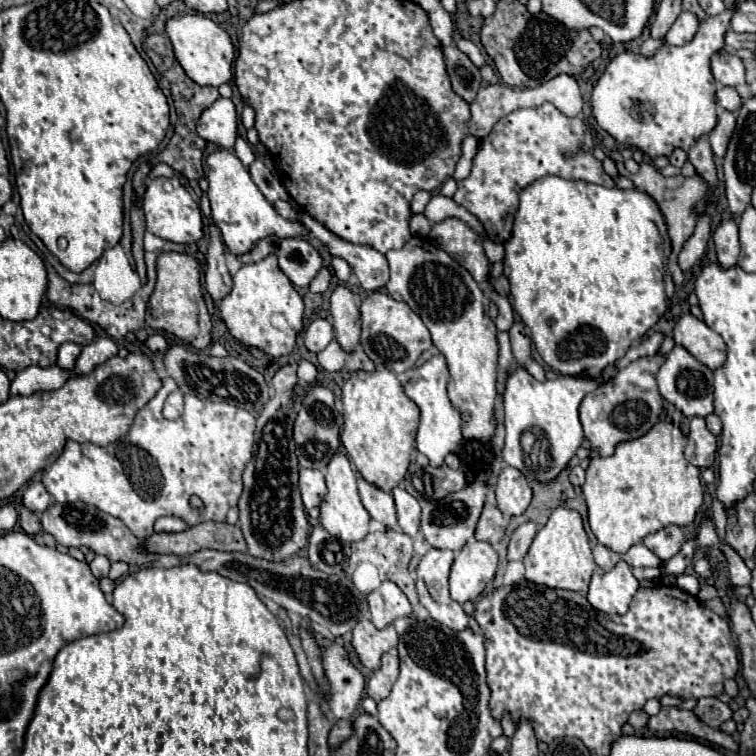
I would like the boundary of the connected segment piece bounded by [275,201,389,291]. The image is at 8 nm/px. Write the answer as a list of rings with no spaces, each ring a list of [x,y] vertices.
[[[275,201],[275,209],[285,219],[297,219],[299,217],[307,225],[311,235],[329,247],[331,255],[343,257],[353,267],[353,273],[359,277],[361,287],[365,291],[379,291],[379,289],[383,289],[387,285],[387,281],[389,281],[389,265],[387,265],[385,255],[381,255],[373,247],[353,245],[353,243],[349,243],[345,239],[335,237],[329,229],[325,229],[319,221],[315,221],[307,213],[297,215],[287,201]]]

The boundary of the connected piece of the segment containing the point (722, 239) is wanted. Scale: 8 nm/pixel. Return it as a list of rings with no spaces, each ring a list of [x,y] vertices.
[[[723,215],[723,223],[715,231],[713,239],[717,247],[717,265],[721,269],[735,267],[739,261],[739,233],[737,223],[729,215]]]

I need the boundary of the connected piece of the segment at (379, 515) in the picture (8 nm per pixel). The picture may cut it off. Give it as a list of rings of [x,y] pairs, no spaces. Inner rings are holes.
[[[357,475],[357,485],[359,485],[361,501],[369,511],[369,515],[387,527],[397,525],[397,513],[395,513],[395,503],[391,493],[377,489],[375,485],[369,485],[361,475]]]

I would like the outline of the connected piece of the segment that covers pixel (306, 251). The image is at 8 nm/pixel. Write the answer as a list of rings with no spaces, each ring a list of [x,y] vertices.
[[[281,239],[277,249],[279,269],[289,277],[295,287],[309,287],[323,261],[317,249],[305,239]]]

